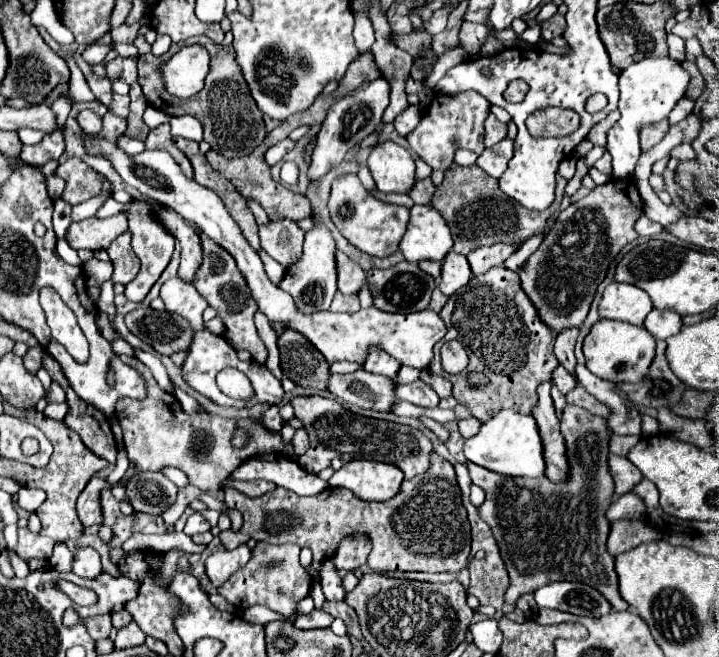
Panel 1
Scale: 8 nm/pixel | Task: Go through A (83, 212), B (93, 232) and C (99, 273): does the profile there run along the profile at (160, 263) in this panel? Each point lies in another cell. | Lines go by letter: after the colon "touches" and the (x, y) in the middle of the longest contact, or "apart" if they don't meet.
A: touches (101, 205)
B: touches (116, 214)
C: apart

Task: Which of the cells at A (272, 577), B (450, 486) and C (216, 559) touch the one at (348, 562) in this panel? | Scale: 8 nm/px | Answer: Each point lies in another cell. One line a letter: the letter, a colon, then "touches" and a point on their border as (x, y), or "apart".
A: apart
B: touches (353, 535)
C: apart

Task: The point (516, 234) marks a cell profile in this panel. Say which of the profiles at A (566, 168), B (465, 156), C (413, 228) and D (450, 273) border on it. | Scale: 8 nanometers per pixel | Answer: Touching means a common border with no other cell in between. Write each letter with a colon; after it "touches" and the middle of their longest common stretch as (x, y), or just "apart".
A: touches (562, 176)
B: touches (463, 165)
C: touches (445, 222)
D: touches (458, 253)

